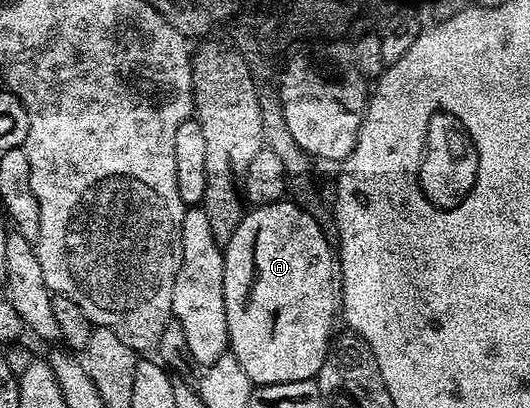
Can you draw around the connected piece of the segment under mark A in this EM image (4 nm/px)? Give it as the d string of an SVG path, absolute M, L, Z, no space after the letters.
M290 199L272 205L260 205L244 212L237 231L233 231L233 239L226 241L223 249L223 290L229 351L235 356L237 363L241 363L245 375L249 375L252 386L310 381L318 378L319 369L325 363L327 350L330 349L333 340L331 328L335 325L335 317L337 321L337 253L329 247L329 243L325 243L325 235L321 235L321 227L317 227L313 215L309 215Z

